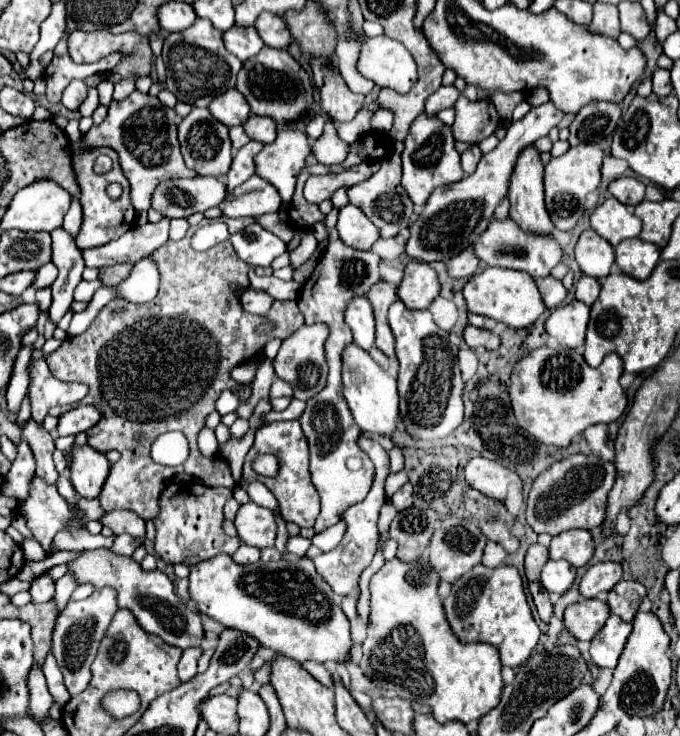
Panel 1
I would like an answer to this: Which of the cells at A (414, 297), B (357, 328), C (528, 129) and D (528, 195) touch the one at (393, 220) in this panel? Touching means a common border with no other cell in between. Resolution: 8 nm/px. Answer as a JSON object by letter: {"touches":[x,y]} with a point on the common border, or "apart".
{"A":"apart","B":"apart","C":{"touches":[411,220]},"D":"apart"}

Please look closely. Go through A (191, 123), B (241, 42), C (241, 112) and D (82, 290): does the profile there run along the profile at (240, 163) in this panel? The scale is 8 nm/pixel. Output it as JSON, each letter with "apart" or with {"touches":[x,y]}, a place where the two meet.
{"A":{"touches":[230,164]},"B":"apart","C":"apart","D":"apart"}

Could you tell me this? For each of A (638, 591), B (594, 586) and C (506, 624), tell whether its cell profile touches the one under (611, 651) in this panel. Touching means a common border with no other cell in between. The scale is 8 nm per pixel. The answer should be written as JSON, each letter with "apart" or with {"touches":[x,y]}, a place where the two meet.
{"A":{"touches":[620,618]},"B":"apart","C":"apart"}

